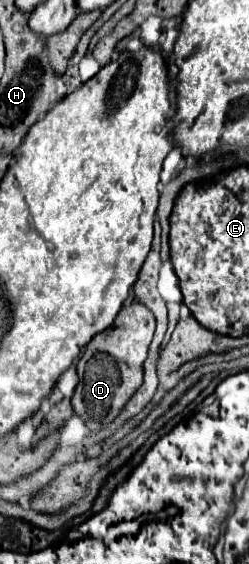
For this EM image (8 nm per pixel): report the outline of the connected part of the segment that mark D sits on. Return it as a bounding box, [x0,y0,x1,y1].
[71,301,155,427]

